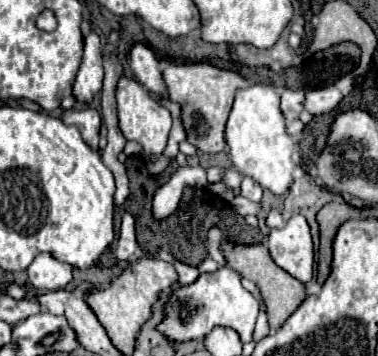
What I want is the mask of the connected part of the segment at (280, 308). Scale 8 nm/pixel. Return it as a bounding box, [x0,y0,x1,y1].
[221,242,307,332]

